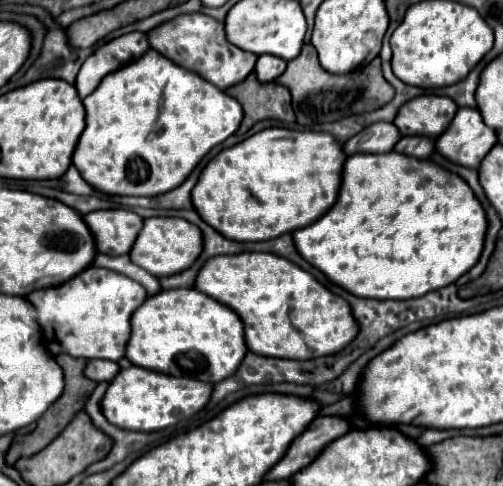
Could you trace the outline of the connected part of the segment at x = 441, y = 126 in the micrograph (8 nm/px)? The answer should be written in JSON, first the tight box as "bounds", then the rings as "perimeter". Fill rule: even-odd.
{"bounds":[394,95,458,137],"perimeter":[[[422,95],[400,107],[394,125],[402,131],[402,135],[438,137],[446,131],[456,111],[458,107],[450,97]]]}

